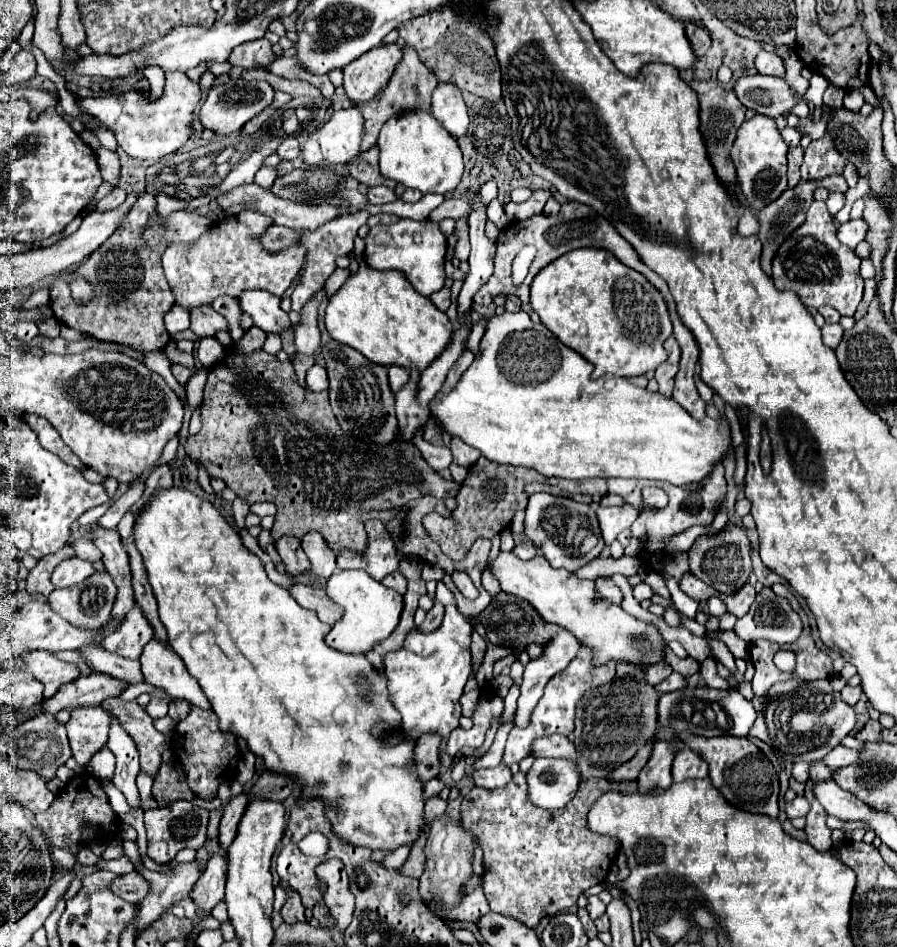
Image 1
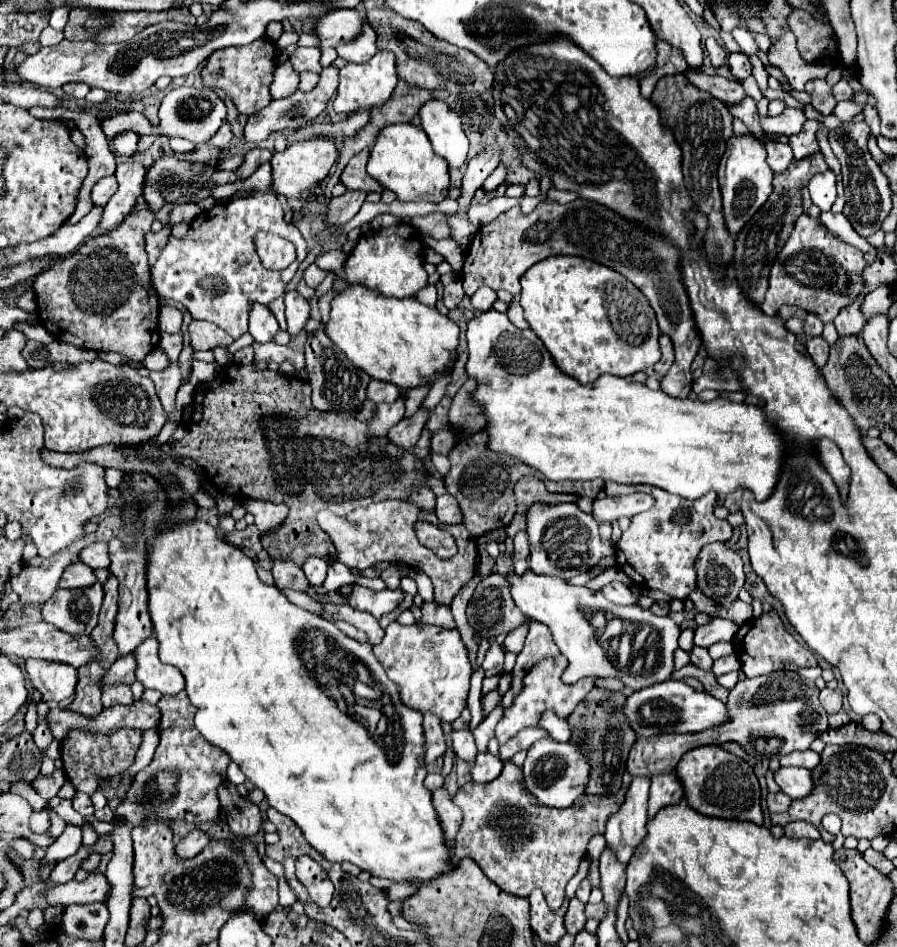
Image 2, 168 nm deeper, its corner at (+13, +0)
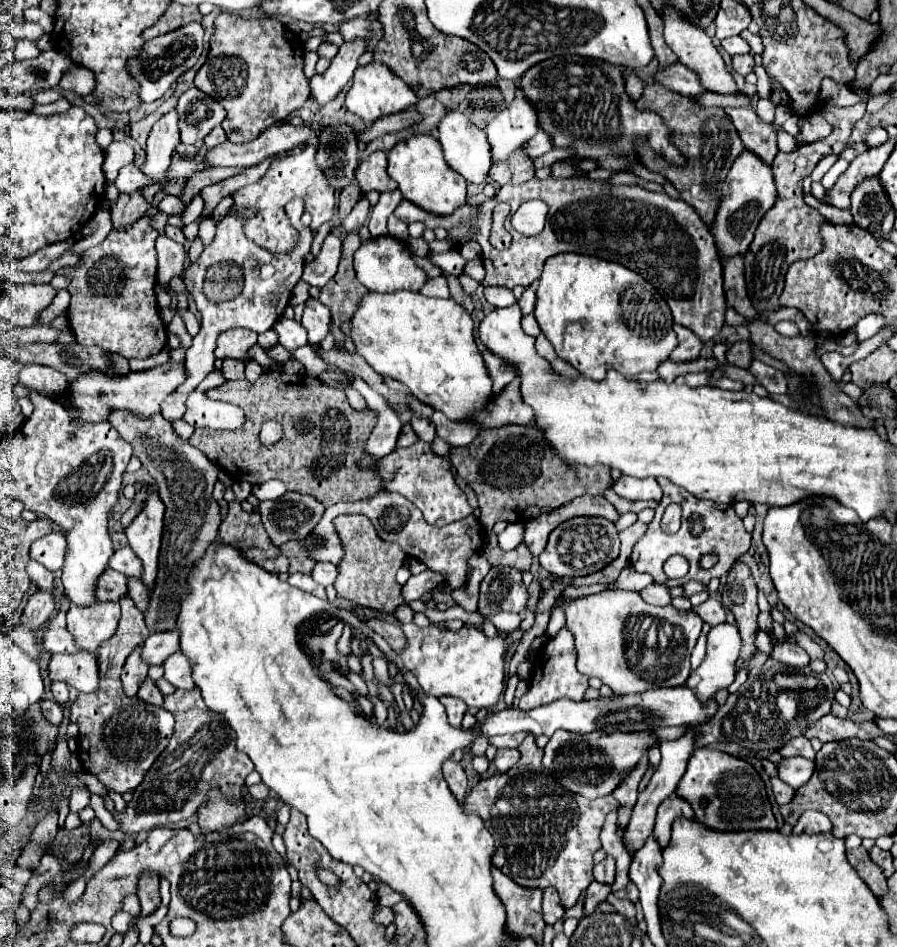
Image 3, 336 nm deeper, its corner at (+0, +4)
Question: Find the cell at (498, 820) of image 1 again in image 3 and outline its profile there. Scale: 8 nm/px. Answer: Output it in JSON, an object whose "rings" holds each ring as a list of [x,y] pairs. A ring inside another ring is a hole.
{"rings":[[[528,734],[528,736],[524,738],[524,742],[522,742],[522,746],[518,746],[522,756],[520,756],[520,760],[518,760],[516,766],[512,766],[512,768],[510,768],[508,772],[504,772],[504,774],[496,774],[496,776],[490,776],[490,778],[486,778],[486,780],[480,780],[480,782],[470,790],[470,794],[468,794],[466,800],[464,800],[464,812],[478,814],[478,816],[486,822],[486,828],[490,830],[492,838],[496,840],[494,866],[496,866],[498,870],[502,870],[510,880],[514,880],[516,884],[520,884],[520,886],[524,886],[524,888],[546,888],[546,886],[554,886],[554,888],[558,890],[558,894],[560,894],[562,906],[564,906],[564,908],[572,908],[572,906],[576,904],[578,896],[580,896],[580,894],[590,886],[590,882],[594,880],[594,876],[592,876],[592,868],[594,868],[592,856],[594,856],[594,852],[602,846],[602,844],[600,844],[600,830],[602,830],[604,818],[606,818],[606,814],[608,814],[610,810],[618,810],[618,802],[614,800],[614,796],[602,796],[602,798],[598,798],[598,800],[588,800],[588,798],[584,798],[584,796],[580,796],[580,794],[570,792],[570,790],[562,790],[562,786],[560,786],[560,784],[548,774],[548,770],[542,766],[542,754],[544,754],[544,750],[538,748],[534,740],[536,740],[536,738],[534,738],[532,734]]]}

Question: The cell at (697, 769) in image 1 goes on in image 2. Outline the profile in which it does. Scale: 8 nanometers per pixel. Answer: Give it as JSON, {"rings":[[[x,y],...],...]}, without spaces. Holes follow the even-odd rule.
{"rings":[[[675,772],[657,774],[651,778],[651,794],[649,794],[649,818],[657,814],[663,806],[677,804],[683,798],[685,790]]]}

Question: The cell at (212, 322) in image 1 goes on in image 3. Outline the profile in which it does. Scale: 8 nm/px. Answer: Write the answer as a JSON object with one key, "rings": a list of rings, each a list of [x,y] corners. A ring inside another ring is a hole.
{"rings":[[[234,328],[226,330],[220,334],[218,344],[216,344],[216,356],[218,358],[234,358],[234,360],[246,360],[248,350],[256,344],[256,332],[246,330],[246,328]]]}

